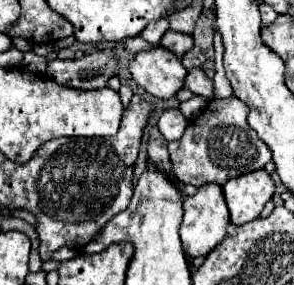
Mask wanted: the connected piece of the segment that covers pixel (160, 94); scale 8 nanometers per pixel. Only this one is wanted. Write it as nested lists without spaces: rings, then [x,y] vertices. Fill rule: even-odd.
[[[161,45],[137,53],[129,61],[129,71],[133,81],[157,99],[173,97],[187,75],[181,59]]]

